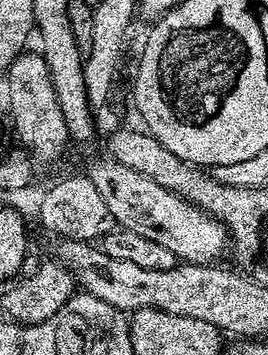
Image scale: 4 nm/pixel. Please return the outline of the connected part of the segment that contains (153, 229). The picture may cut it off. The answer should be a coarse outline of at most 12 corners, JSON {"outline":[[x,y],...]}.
{"outline":[[129,166],[90,167],[109,219],[184,264],[221,261],[220,219]]}

